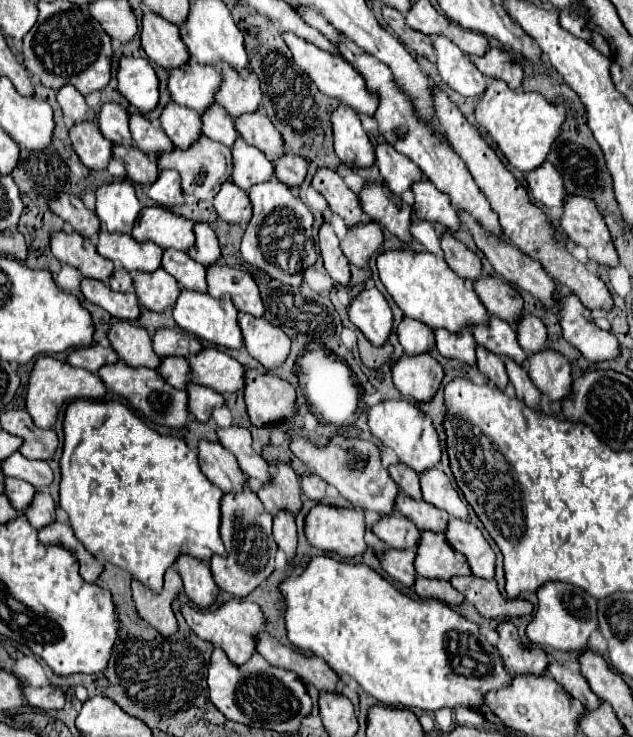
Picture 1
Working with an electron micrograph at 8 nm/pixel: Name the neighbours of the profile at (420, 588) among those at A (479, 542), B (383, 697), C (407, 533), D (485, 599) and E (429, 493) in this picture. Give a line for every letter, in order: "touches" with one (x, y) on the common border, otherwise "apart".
A: apart
B: touches (438, 600)
C: apart
D: touches (457, 590)
E: apart

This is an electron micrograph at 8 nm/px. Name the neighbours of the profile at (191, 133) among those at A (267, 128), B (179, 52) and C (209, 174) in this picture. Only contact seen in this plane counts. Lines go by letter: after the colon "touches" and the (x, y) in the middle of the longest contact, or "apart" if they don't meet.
A: apart
B: apart
C: touches (189, 146)

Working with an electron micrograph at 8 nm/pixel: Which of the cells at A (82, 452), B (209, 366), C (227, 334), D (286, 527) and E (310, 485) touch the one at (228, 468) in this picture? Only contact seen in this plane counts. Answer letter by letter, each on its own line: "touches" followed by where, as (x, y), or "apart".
A: touches (206, 476)
B: apart
C: apart
D: apart
E: apart

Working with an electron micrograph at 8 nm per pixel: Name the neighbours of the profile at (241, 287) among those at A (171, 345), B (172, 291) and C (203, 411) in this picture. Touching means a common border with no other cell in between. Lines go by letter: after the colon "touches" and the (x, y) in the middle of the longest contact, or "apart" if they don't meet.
A: apart
B: apart
C: apart

